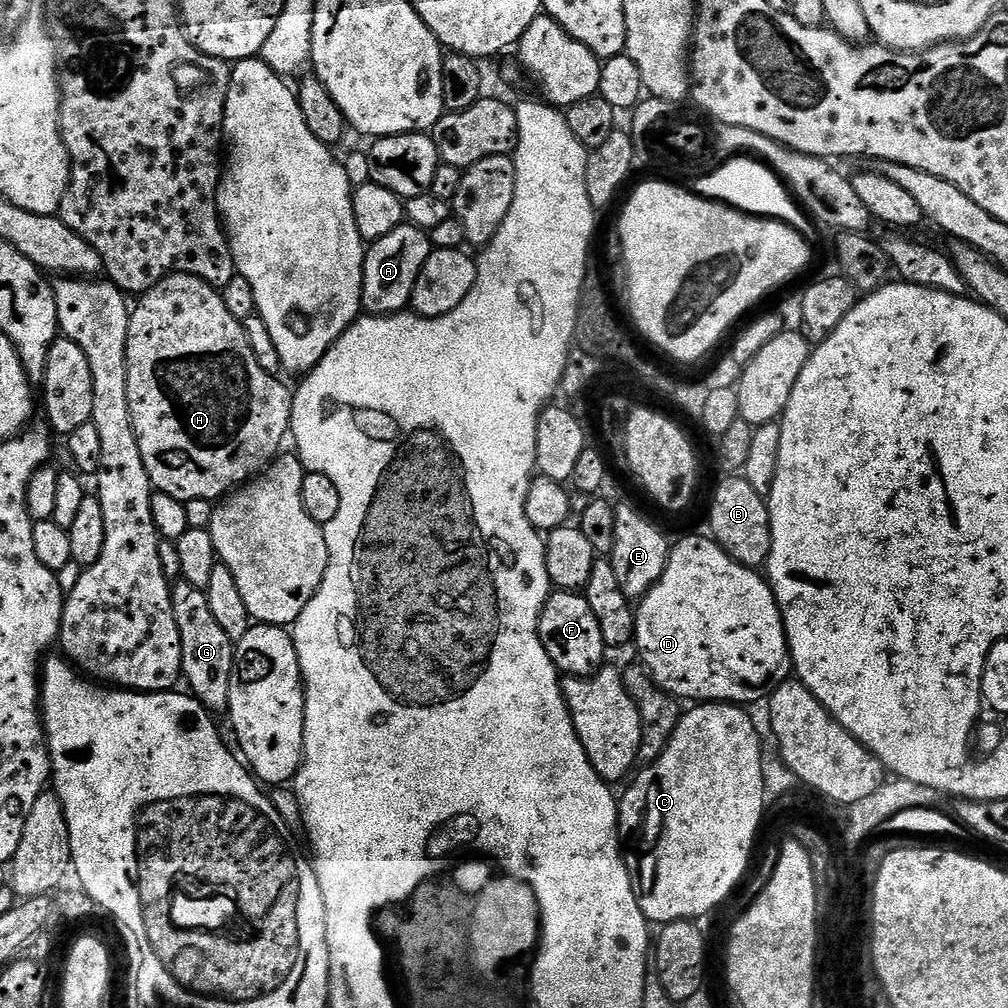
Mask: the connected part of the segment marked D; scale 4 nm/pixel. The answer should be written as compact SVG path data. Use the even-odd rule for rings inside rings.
M688 536L685 540L678 541L677 544L675 541L671 545L662 578L658 578L655 586L644 595L643 600L639 601L638 607L635 609L636 635L634 637L634 648L640 651L639 663L647 668L648 673L652 675L652 679L656 681L660 688L681 701L727 702L737 706L749 706L748 704L756 704L759 700L760 703L767 701L776 685L784 683L794 672L792 656L788 653L788 639L784 633L784 623L780 617L780 607L776 605L776 596L772 592L772 585L759 571L742 566L737 560L730 559L721 550L715 539L705 536Z

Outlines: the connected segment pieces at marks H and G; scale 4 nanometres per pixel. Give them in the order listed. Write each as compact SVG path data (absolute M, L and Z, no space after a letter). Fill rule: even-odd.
M173 274L159 280L154 287L139 297L140 300L131 309L128 318L128 401L130 402L130 418L138 438L138 450L142 454L142 462L146 466L146 474L152 479L155 491L170 494L170 498L178 498L185 502L190 500L219 501L229 492L245 485L253 476L260 475L281 451L280 443L289 435L292 422L293 393L283 384L283 379L266 374L262 366L258 366L258 358L254 358L254 350L250 350L250 338L246 338L243 323L230 310L226 310L223 295L212 285L200 280L197 276Z
M183 578L171 585L174 622L178 622L178 634L182 646L183 679L188 680L187 691L195 696L209 713L223 713L228 706L232 670L234 667L234 642L226 638L222 626L210 611L208 593L198 586L190 586Z

